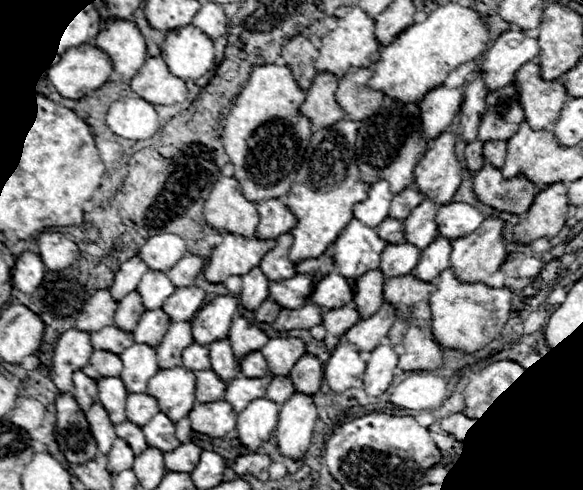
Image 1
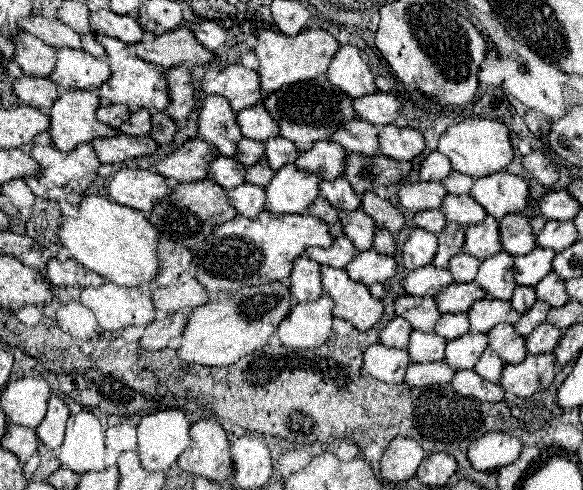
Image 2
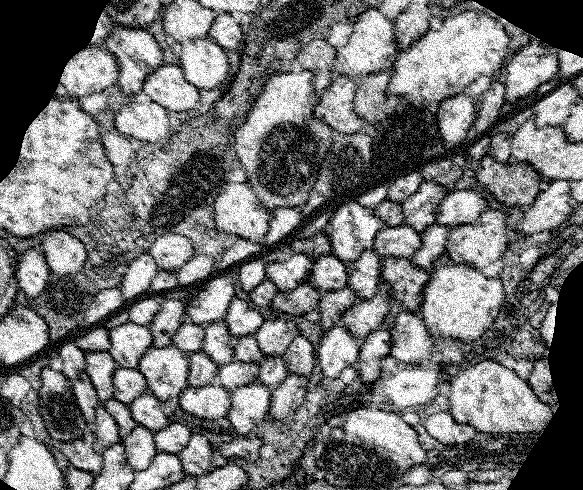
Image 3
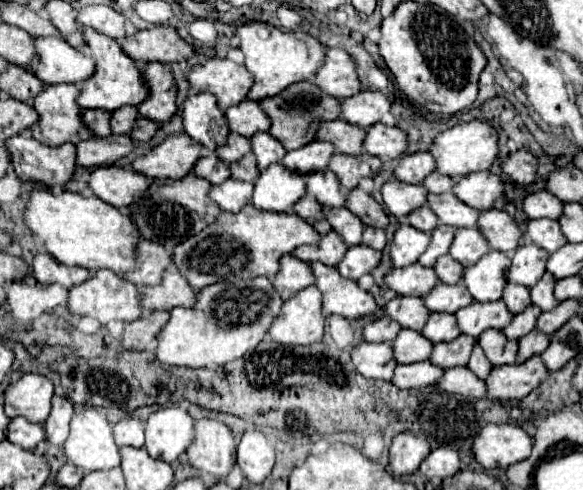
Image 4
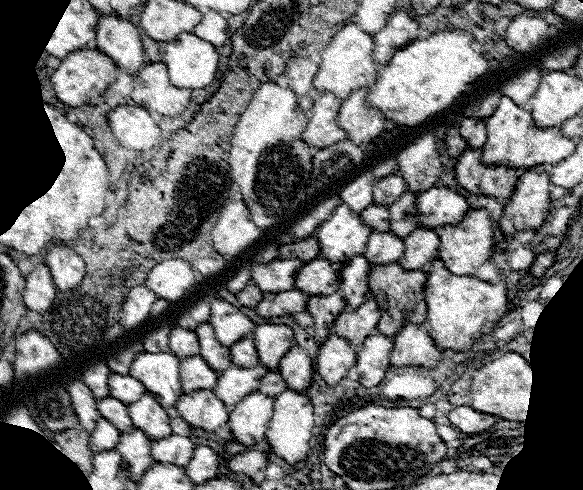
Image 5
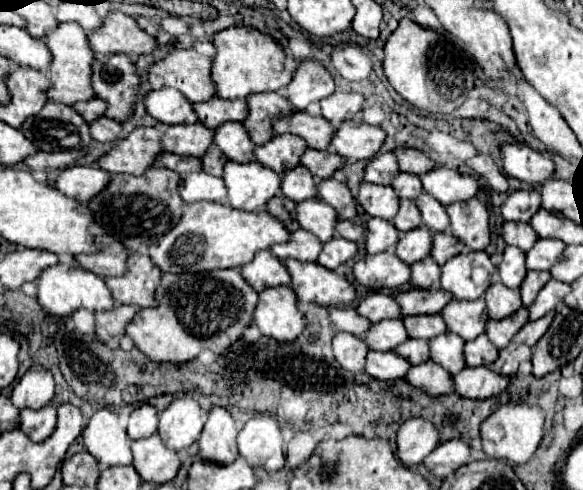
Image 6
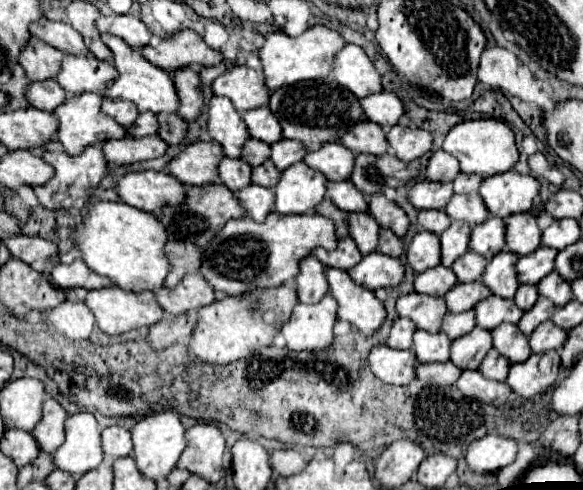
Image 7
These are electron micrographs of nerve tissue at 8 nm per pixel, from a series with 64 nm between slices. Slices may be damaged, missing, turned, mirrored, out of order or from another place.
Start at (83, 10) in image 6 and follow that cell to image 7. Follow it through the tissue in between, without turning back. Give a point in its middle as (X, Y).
(129, 27)

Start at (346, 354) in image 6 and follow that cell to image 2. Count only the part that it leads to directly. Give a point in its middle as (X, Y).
(389, 366)

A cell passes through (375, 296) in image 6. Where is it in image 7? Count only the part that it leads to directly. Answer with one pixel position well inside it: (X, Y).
(427, 312)

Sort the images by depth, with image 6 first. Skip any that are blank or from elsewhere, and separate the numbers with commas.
6, 3, 1, 5, 4, 2, 7

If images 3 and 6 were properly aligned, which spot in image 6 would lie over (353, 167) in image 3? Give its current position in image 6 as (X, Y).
(183, 249)

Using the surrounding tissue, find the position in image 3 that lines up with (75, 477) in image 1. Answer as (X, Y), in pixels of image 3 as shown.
(59, 454)

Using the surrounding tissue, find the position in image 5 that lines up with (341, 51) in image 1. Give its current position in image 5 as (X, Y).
(345, 64)

